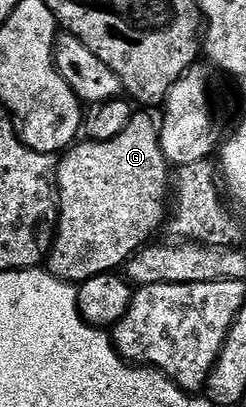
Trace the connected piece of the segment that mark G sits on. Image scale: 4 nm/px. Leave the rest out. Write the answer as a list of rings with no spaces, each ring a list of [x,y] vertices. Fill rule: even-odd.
[[[139,109],[134,112],[129,121],[129,125],[125,127],[124,132],[120,133],[118,137],[113,137],[113,141],[101,141],[96,143],[94,141],[79,141],[74,144],[58,160],[57,163],[57,216],[59,215],[59,236],[55,239],[55,244],[52,245],[51,251],[49,247],[49,254],[45,259],[46,270],[51,274],[56,275],[58,279],[63,279],[66,283],[80,284],[84,283],[89,277],[97,277],[98,275],[109,275],[118,272],[120,268],[126,264],[127,260],[135,254],[141,247],[148,246],[151,234],[158,229],[159,226],[164,226],[165,216],[168,214],[169,207],[169,175],[167,179],[167,170],[169,164],[166,157],[163,156],[161,149],[161,141],[159,140],[159,129],[161,126],[160,120],[155,119],[150,115],[150,110]]]

